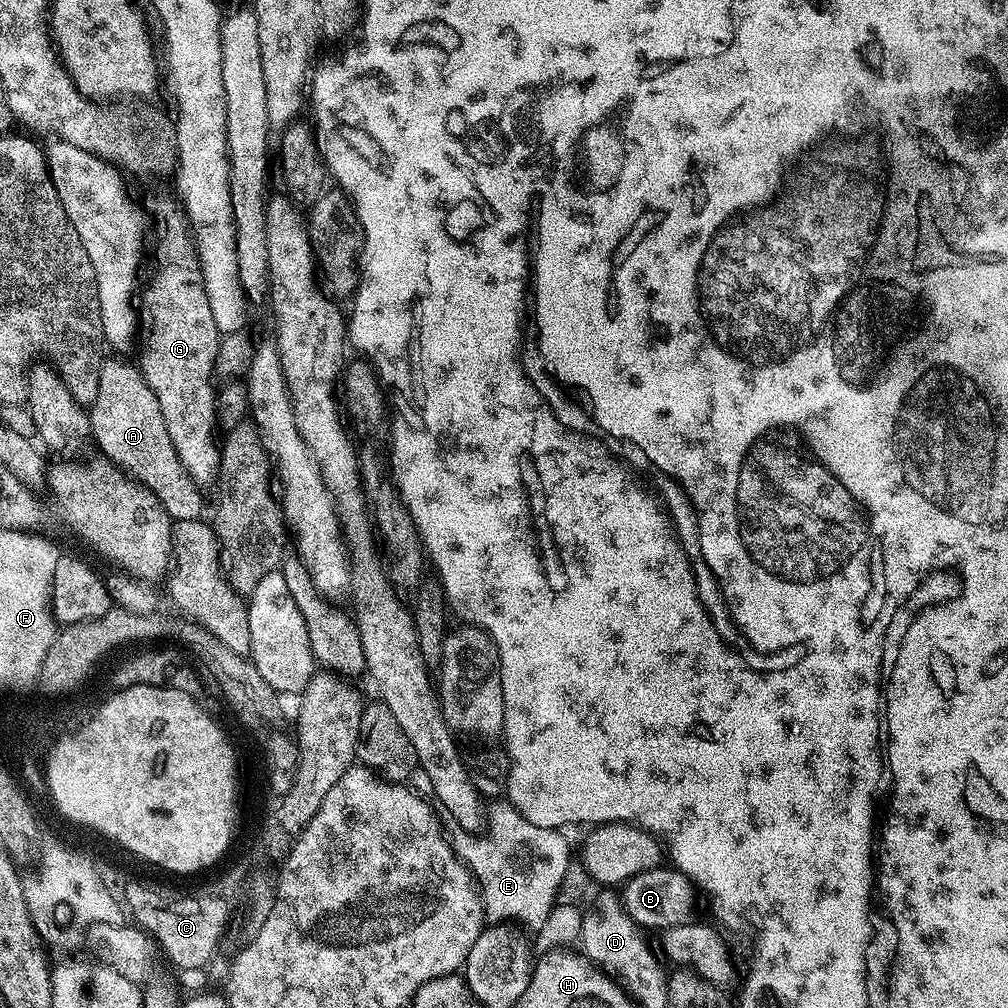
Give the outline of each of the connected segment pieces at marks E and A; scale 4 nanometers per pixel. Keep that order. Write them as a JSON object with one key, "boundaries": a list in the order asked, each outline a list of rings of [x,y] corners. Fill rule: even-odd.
{"boundaries":[[[[507,802],[489,807],[486,816],[494,816],[502,836],[486,838],[486,846],[462,846],[466,850],[460,857],[464,864],[471,869],[473,877],[480,889],[480,897],[484,904],[485,917],[492,922],[517,922],[527,929],[537,930],[544,924],[553,904],[557,899],[559,890],[565,881],[570,868],[568,864],[568,840],[565,833],[558,828],[547,828],[546,826],[534,826],[518,809]],[[514,826],[514,842],[524,844],[520,850],[510,850],[506,844],[510,844],[510,828]]],[[[135,367],[128,368],[124,373],[112,372],[101,375],[98,382],[98,394],[90,405],[90,432],[104,443],[103,455],[112,463],[120,465],[129,476],[140,481],[158,498],[173,521],[194,520],[201,515],[200,496],[197,487],[184,473],[184,467],[178,462],[174,444],[170,442],[170,434],[166,434],[166,422],[162,422],[162,410],[158,410],[158,398],[150,390]]]]}

